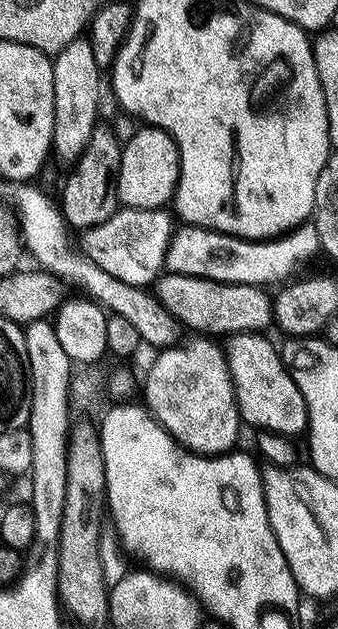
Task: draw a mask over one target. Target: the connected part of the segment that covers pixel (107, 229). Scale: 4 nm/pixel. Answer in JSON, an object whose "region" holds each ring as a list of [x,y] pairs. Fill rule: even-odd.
{"region":[[[120,208],[105,223],[86,230],[84,237],[87,238],[81,244],[81,252],[93,263],[97,263],[101,271],[109,271],[109,275],[121,279],[121,283],[150,286],[165,269],[166,251],[173,232],[171,221],[172,214],[166,208]]]}

